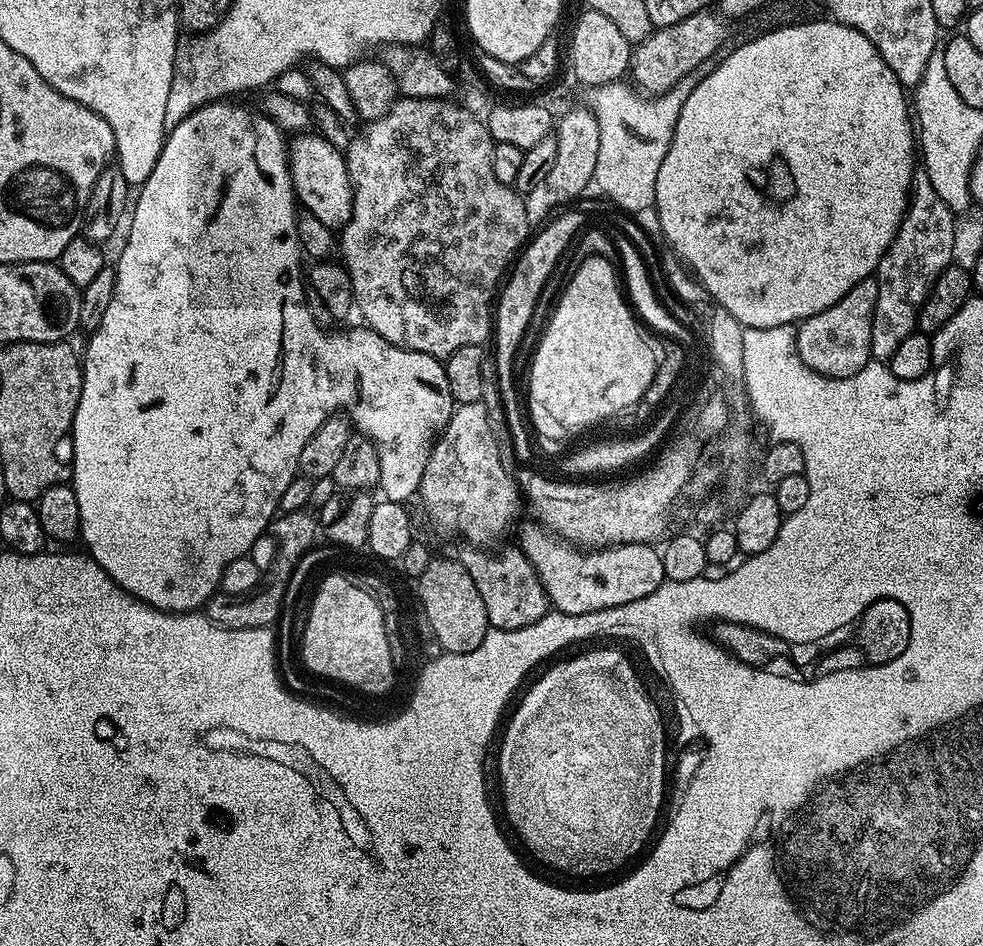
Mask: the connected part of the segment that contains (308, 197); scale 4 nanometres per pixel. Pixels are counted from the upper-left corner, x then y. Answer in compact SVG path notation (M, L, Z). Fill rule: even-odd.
M300 134L291 141L289 164L292 167L292 188L303 211L314 214L325 226L343 229L352 217L352 183L345 153L328 140L313 134Z

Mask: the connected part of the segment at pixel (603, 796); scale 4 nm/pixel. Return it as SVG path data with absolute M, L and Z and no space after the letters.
M596 652L596 656L584 656L584 660L576 660L576 664L564 658L560 664L555 664L525 694L524 701L517 706L504 732L504 741L500 744L500 784L504 787L502 812L516 820L516 828L524 832L523 840L528 840L528 844L532 844L532 848L536 848L544 860L564 864L568 872L604 872L604 868L616 868L624 856L632 856L632 852L640 848L640 840L648 836L648 828L652 828L652 816L656 816L656 804L660 804L660 724L656 724L652 704L644 700L644 692L640 692L636 676L628 672L628 664L624 664L616 652Z

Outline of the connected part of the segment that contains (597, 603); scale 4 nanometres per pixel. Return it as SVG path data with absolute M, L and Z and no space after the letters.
M528 520L520 528L518 546L534 566L548 594L548 603L557 612L590 614L594 610L622 606L654 594L665 581L660 552L652 549L651 543L609 544L593 547L593 552L579 552L575 543L546 532Z

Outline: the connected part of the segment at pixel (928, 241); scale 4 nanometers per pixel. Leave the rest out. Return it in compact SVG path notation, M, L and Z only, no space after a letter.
M922 166L912 169L912 190L908 194L908 209L900 219L896 237L878 262L875 278L878 282L878 302L874 306L874 322L870 326L872 360L886 362L902 346L912 332L917 331L916 313L930 294L934 282L952 263L956 252L956 220L952 208L942 202L930 174Z

